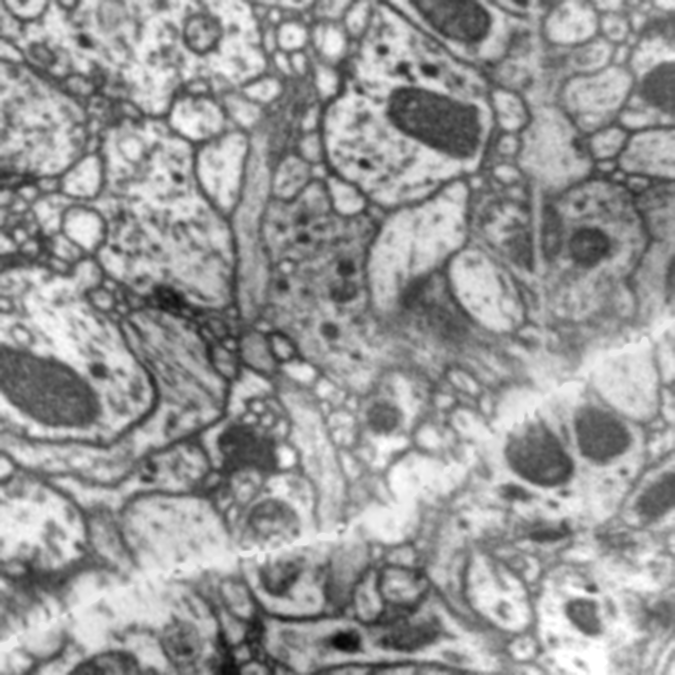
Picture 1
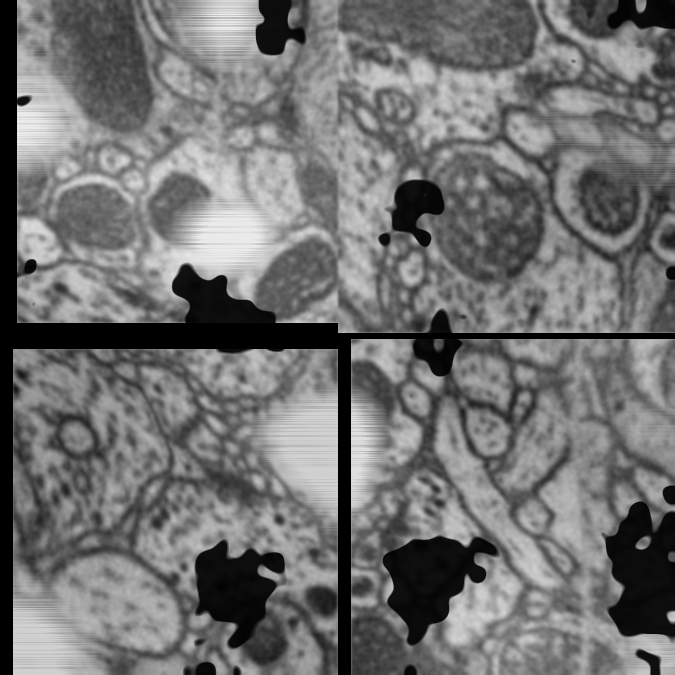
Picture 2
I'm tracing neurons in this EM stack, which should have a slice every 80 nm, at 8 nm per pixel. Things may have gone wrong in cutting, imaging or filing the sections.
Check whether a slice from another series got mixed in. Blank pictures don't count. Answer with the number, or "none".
none

